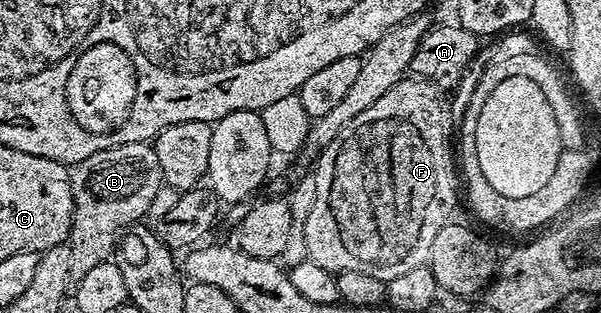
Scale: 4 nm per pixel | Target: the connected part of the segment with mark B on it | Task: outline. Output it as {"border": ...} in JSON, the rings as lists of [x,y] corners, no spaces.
{"border":[[[129,142],[121,146],[113,146],[109,150],[94,152],[89,158],[74,165],[70,169],[71,189],[73,190],[73,218],[71,219],[71,235],[69,243],[73,254],[71,270],[72,281],[79,281],[93,270],[93,266],[106,264],[112,259],[117,245],[124,232],[138,225],[139,220],[155,204],[159,196],[159,188],[164,187],[161,174],[161,162],[157,162],[157,154],[150,143]]]}

